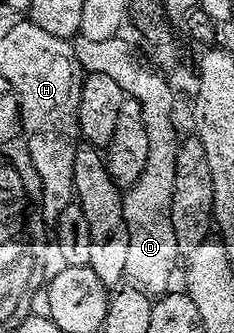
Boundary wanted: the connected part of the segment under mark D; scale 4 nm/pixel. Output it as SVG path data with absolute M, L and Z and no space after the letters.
M79 34L73 40L74 52L78 58L78 63L83 69L89 68L96 73L104 73L120 85L120 89L129 98L140 101L142 112L144 113L144 125L148 129L148 161L146 168L142 170L137 181L129 184L125 188L122 196L122 212L124 221L128 229L128 261L126 262L125 278L133 286L139 287L151 297L167 294L171 290L170 278L174 275L174 266L179 266L180 248L176 241L176 233L172 229L172 189L174 188L174 165L176 163L176 153L180 142L180 134L174 128L174 119L170 114L174 111L174 91L170 88L168 80L157 75L154 71L149 71L134 56L134 47L128 40L122 39L121 34L108 37L104 41L88 41L88 37Z

